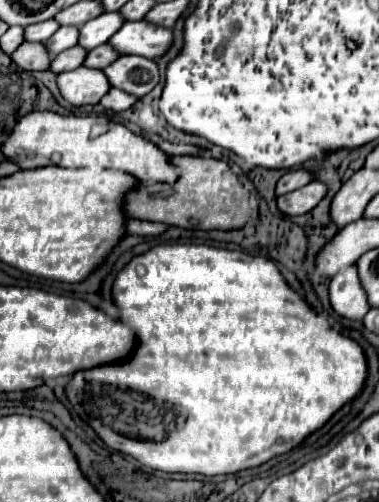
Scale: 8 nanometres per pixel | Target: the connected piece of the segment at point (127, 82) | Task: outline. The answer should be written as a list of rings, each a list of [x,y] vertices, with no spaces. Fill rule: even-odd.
[[[121,55],[103,71],[113,87],[137,97],[147,95],[161,79],[157,63],[141,55]]]

